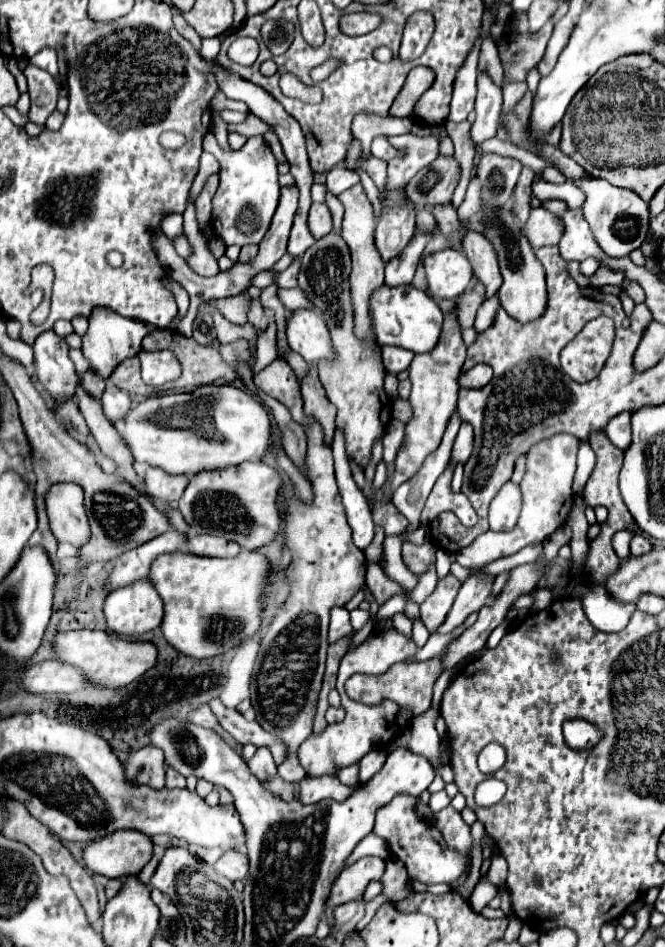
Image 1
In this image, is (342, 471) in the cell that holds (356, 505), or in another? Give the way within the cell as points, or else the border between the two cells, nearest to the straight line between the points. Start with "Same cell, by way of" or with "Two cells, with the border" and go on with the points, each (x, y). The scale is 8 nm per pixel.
Same cell, by way of (350, 489)

